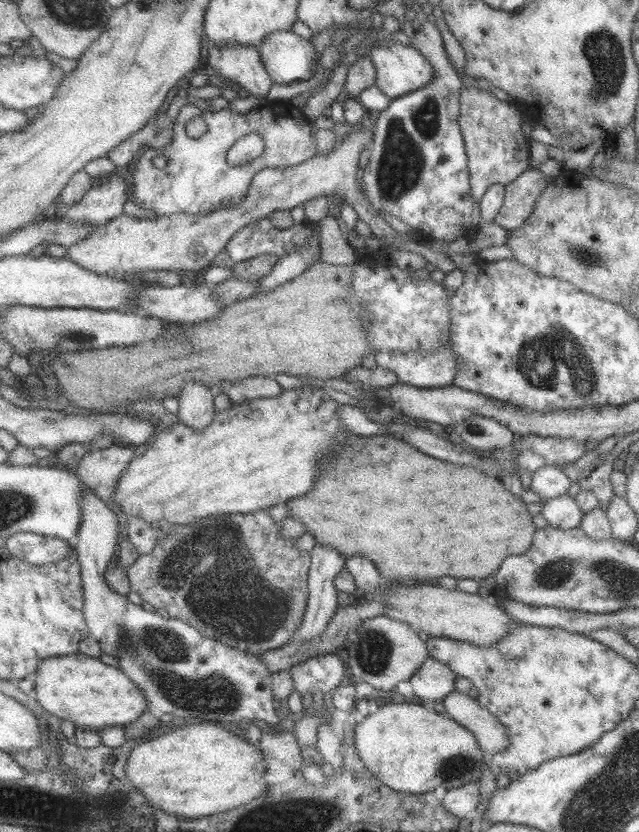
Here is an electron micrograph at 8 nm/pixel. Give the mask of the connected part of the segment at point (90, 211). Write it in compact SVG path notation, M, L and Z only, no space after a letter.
M113 172L107 178L100 179L81 203L63 205L52 212L59 219L105 225L126 214L128 201L129 184L123 178L123 172Z

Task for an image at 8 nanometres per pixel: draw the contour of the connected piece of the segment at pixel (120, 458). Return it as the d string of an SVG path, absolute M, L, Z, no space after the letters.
M118 443L109 448L96 445L95 450L79 462L75 471L79 473L79 479L87 483L97 496L102 497L112 510L115 509L113 494L117 492L119 480L139 451L137 447Z

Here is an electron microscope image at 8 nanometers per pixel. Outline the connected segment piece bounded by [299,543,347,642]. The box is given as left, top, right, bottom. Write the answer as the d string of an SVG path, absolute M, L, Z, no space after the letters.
M317 543L317 546L312 550L312 566L310 568L310 599L308 600L308 608L304 623L300 628L300 635L303 641L311 642L315 638L319 638L327 626L331 623L331 618L335 616L335 612L339 609L339 589L335 586L337 575L346 568L347 560L345 556L341 556L341 552L337 548Z

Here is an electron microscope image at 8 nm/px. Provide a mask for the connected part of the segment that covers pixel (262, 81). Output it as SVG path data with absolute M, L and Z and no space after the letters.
M214 46L208 53L207 64L210 71L237 82L251 96L265 98L273 86L273 77L263 62L259 47Z

